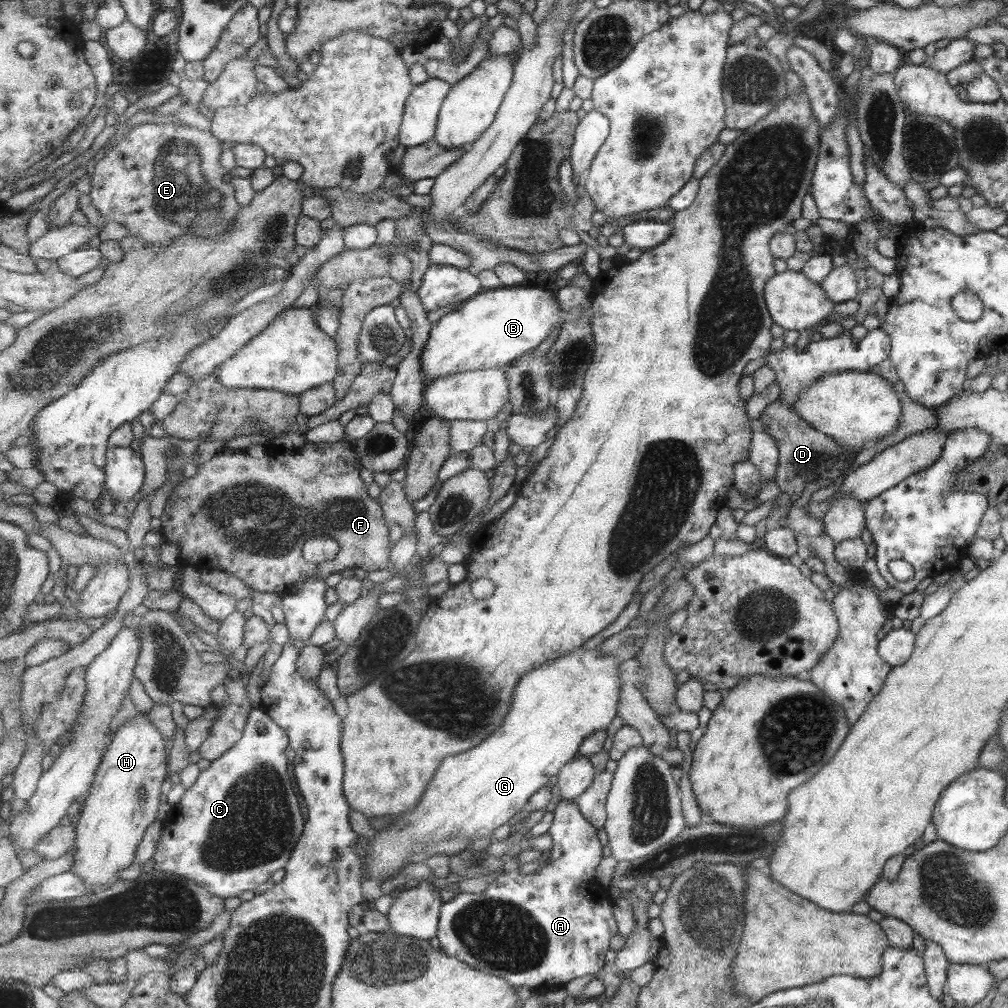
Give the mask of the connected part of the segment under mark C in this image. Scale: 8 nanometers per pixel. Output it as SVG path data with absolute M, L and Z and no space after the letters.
M259 705L255 707L248 716L246 731L239 743L234 748L231 748L231 751L225 753L221 759L213 761L205 771L200 772L194 785L185 790L182 800L173 807L169 816L164 817L165 824L163 824L160 843L156 846L156 853L154 854L153 871L161 875L171 875L196 881L201 889L205 888L211 894L224 899L241 896L247 890L255 890L257 886L269 882L273 872L285 869L306 827L306 813L304 813L303 801L297 785L293 784L293 778L289 774L289 758L285 756L287 746L290 747L287 732L279 727L279 724L274 721L274 717L264 708Z

